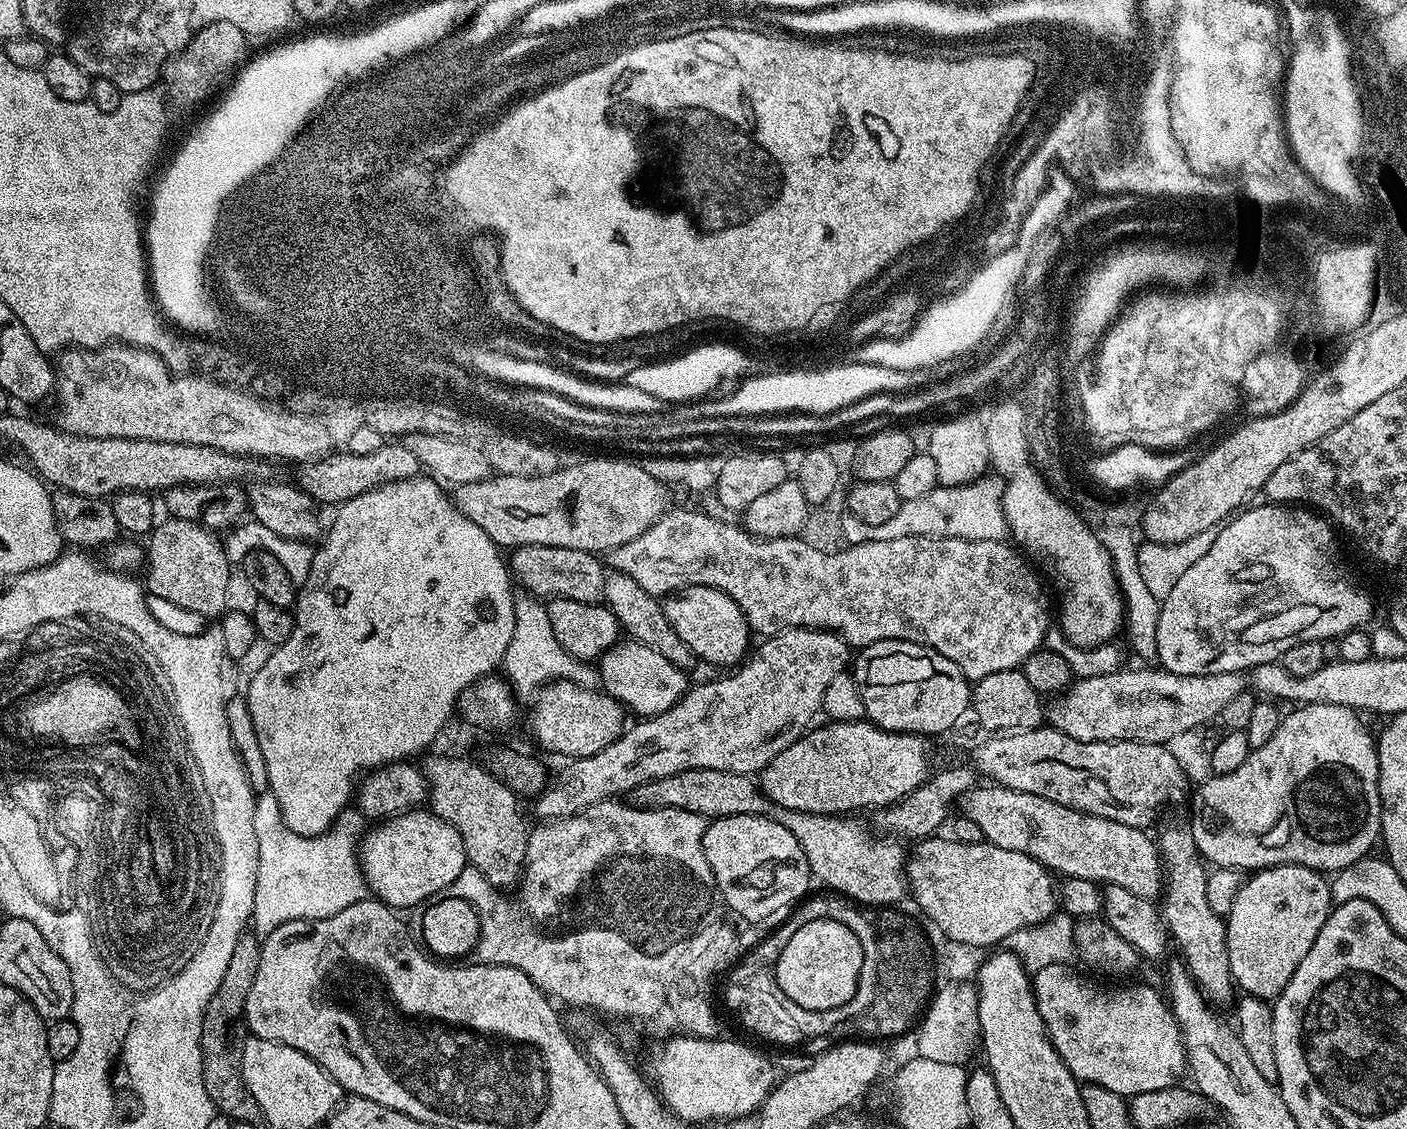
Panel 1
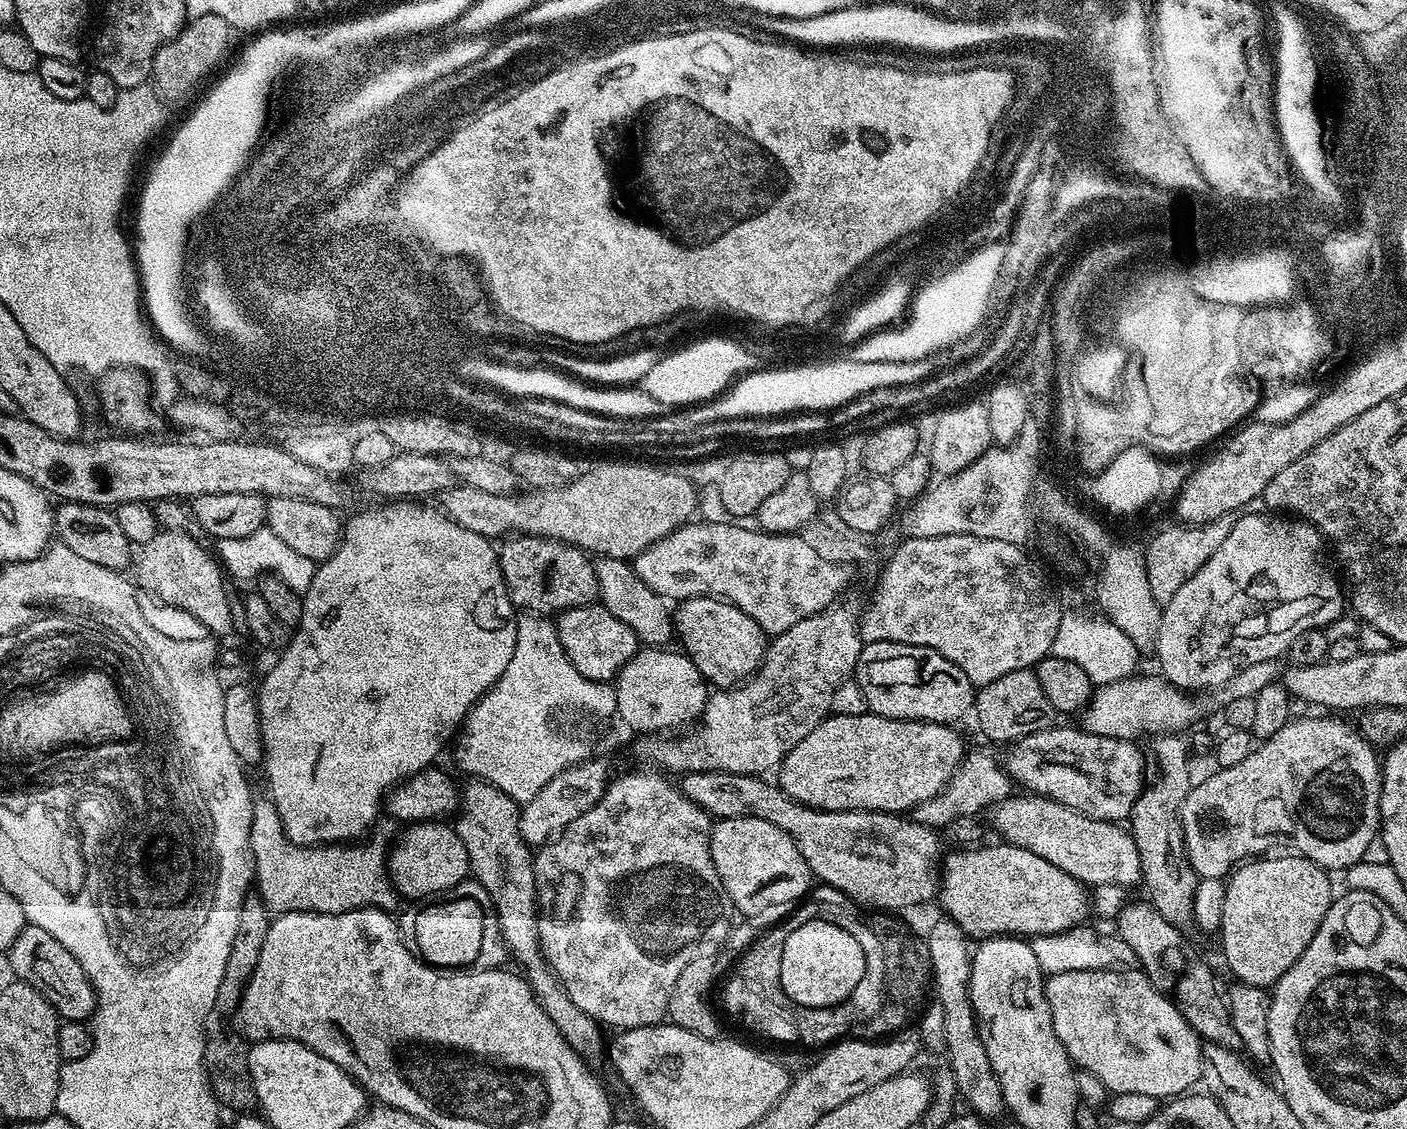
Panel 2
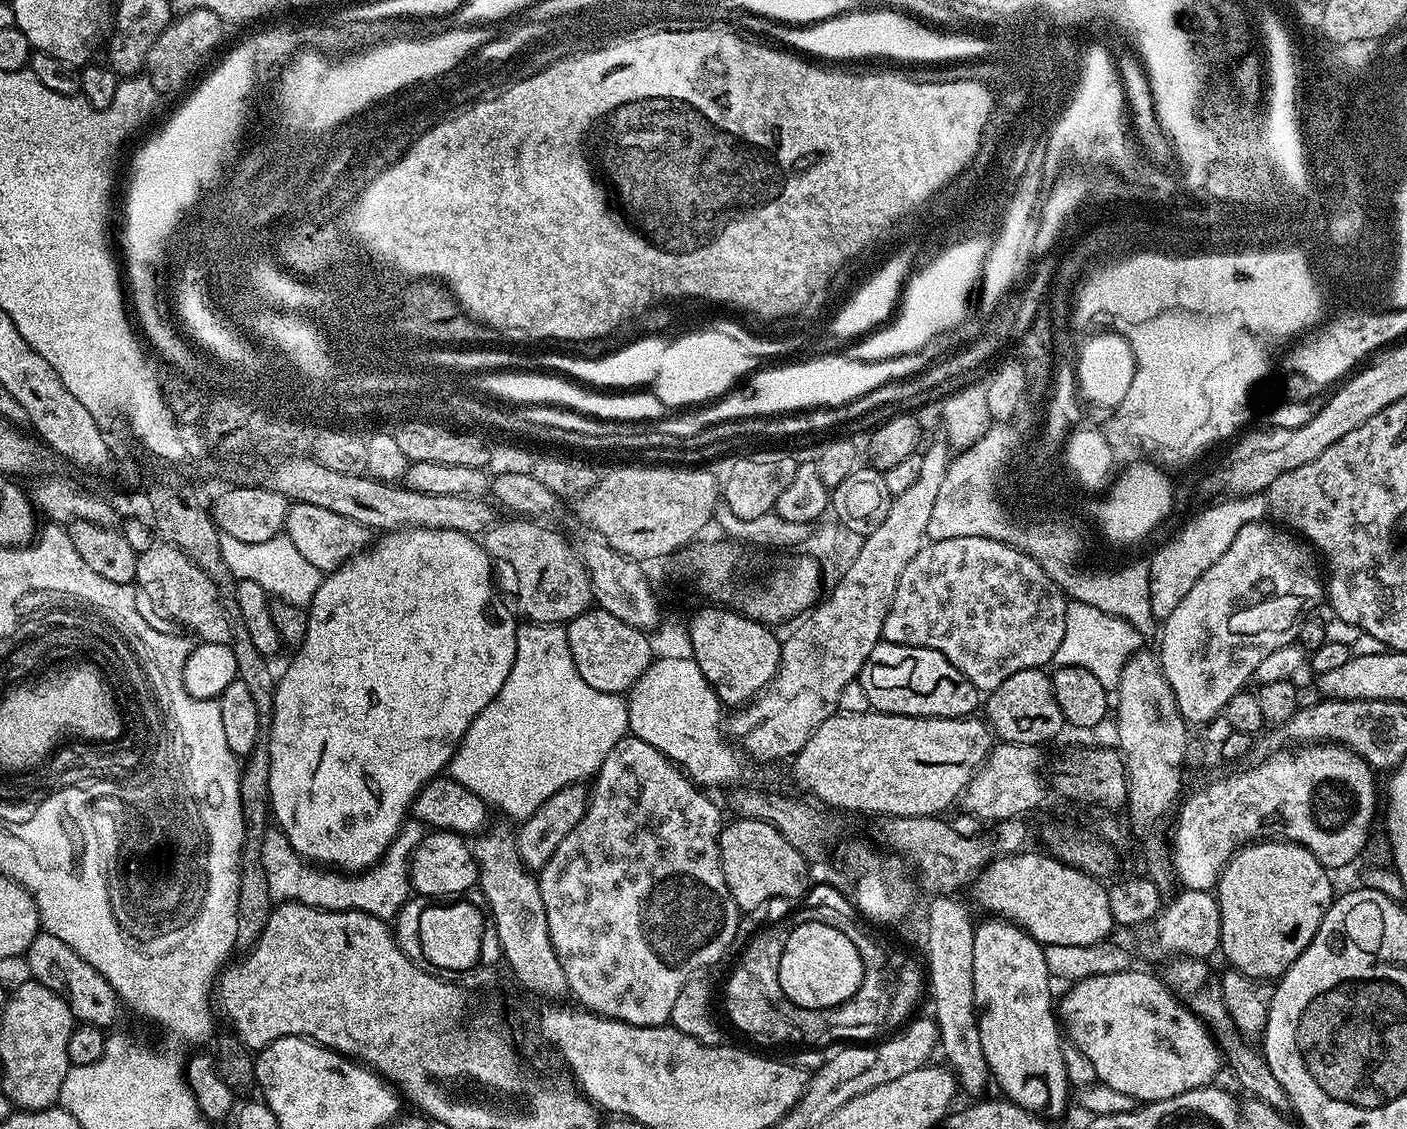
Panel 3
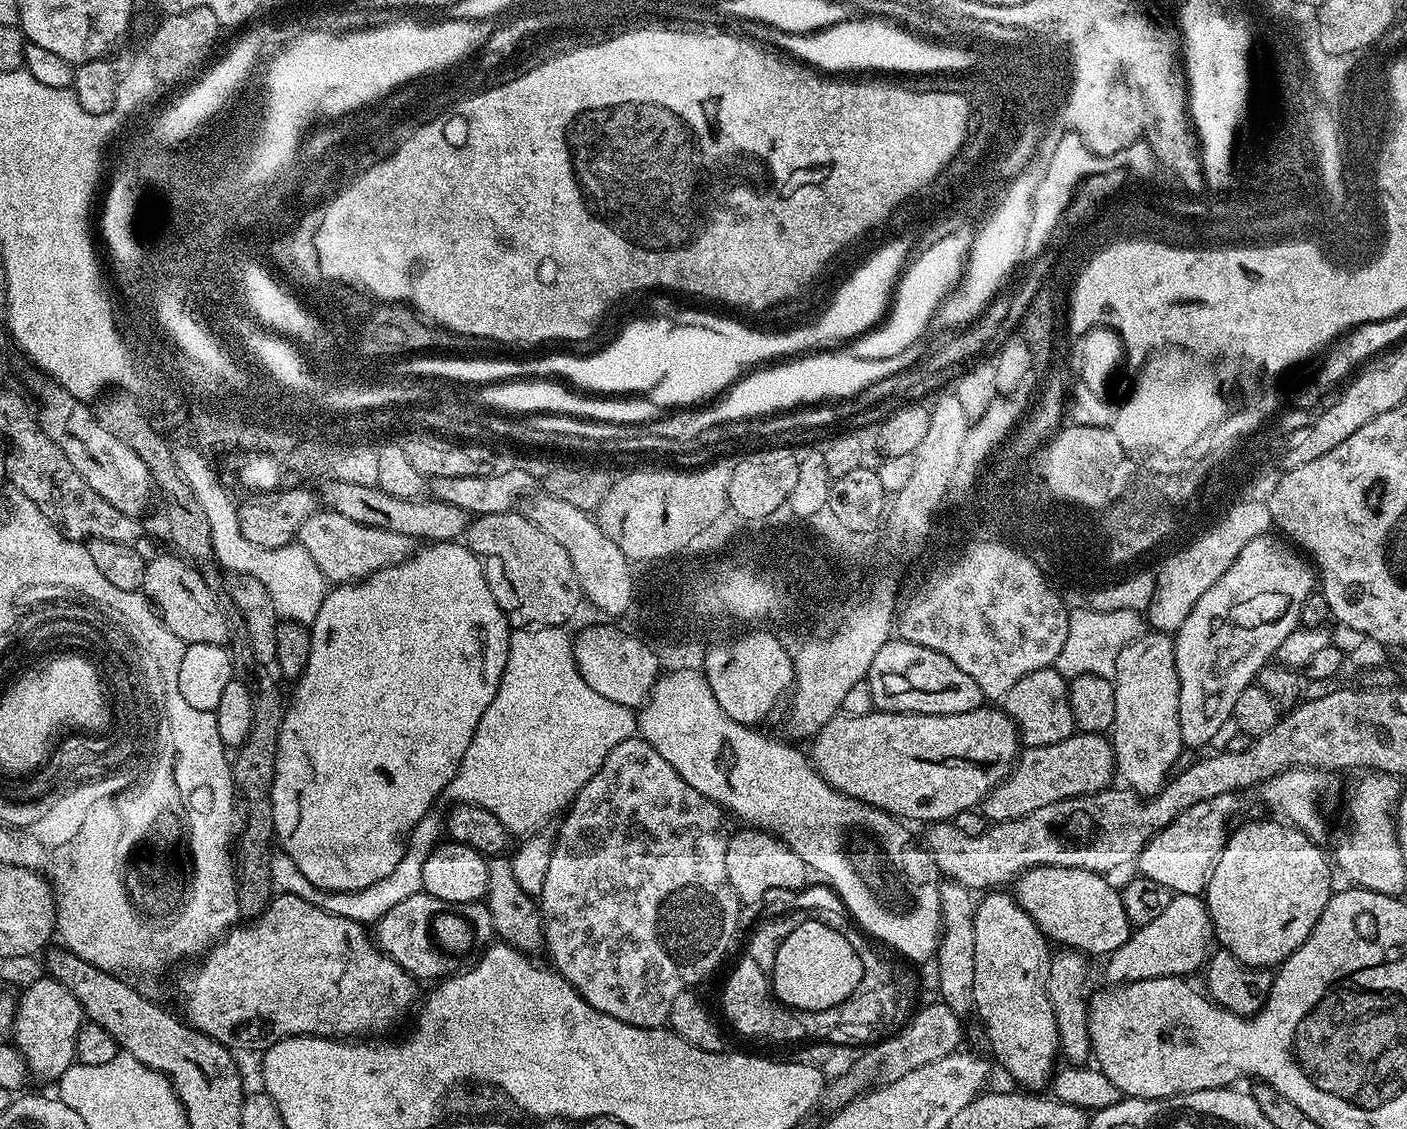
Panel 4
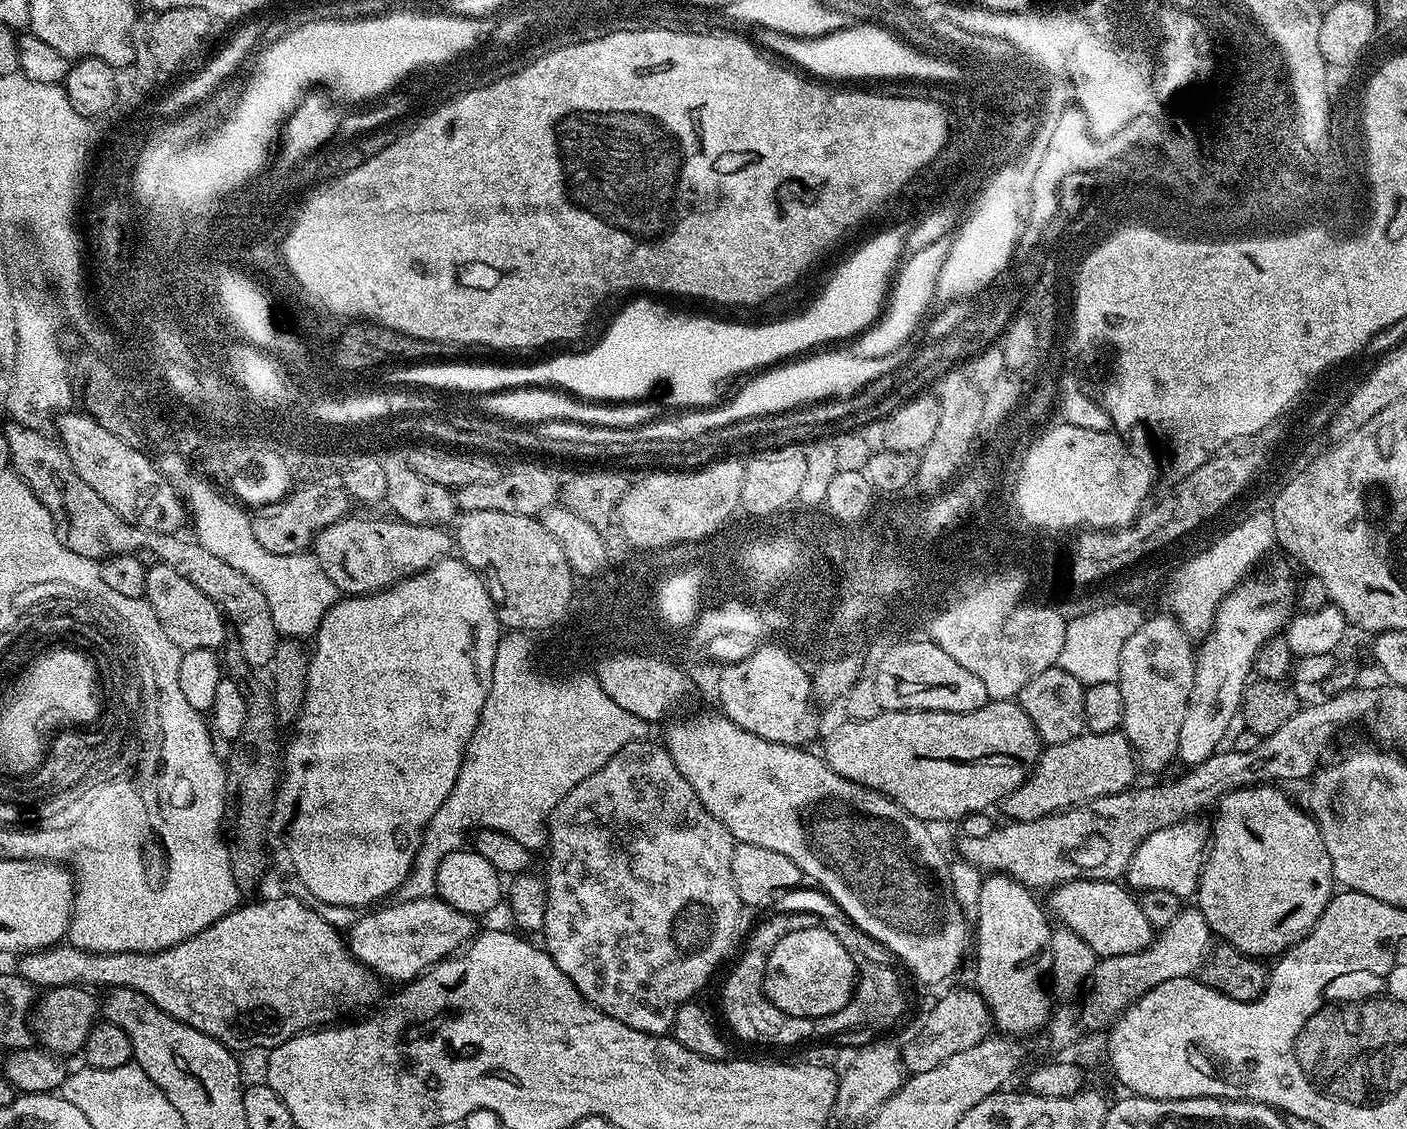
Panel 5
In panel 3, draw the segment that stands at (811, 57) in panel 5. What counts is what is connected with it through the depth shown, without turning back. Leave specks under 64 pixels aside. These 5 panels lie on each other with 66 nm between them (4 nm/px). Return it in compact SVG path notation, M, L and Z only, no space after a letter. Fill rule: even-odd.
M855 10L841 17L830 17L823 23L803 26L780 23L770 17L753 15L750 20L753 32L751 35L768 42L775 42L785 49L807 54L812 58L823 58L828 62L870 58L872 60L881 53L891 53L892 62L909 60L908 64L912 66L936 65L936 36L932 36L936 29L920 24L918 19L905 15L899 10L862 11ZM820 56L825 56L825 58Z

